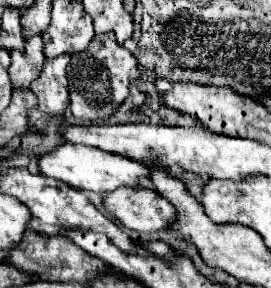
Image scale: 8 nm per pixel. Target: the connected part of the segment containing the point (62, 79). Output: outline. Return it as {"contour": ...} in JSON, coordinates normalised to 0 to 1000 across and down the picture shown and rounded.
{"contour":[[[258,191],[170,205],[148,267],[111,295],[111,309],[140,337],[140,372],[103,392],[103,420],[148,469],[170,462],[177,413],[236,399],[251,378],[251,274],[244,274],[251,219]]]}

